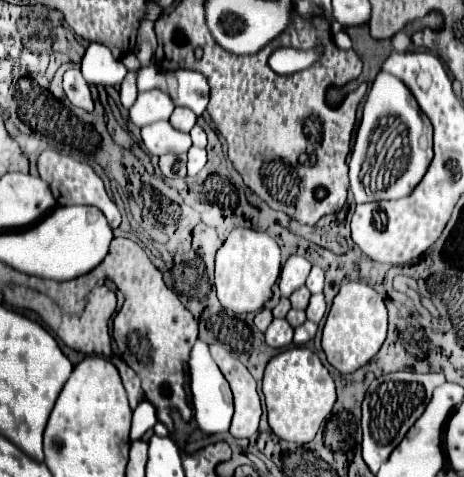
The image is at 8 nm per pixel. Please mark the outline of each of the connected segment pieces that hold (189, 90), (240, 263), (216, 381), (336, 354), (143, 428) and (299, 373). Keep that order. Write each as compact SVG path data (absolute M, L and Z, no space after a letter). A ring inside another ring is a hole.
M158 65L142 67L138 73L138 91L160 89L170 95L174 105L192 109L196 115L202 115L208 105L210 87L206 79L190 69L162 71Z
M236 227L216 253L216 291L227 315L260 311L266 299L272 297L272 287L281 270L281 250L278 243L262 231Z
M196 341L192 353L190 353L190 391L192 391L192 407L194 417L198 421L198 427L206 433L226 433L232 421L234 405L232 405L232 391L228 387L228 381L220 373L216 361L212 359L208 345L202 341Z
M358 281L342 285L338 295L334 297L322 333L322 349L328 357L328 363L336 367L342 375L354 373L356 369L364 367L380 351L386 339L386 327L388 311L380 293L376 293L370 285Z
M140 401L138 407L134 409L130 439L132 441L142 439L154 427L154 421L156 421L156 409L154 409L154 405L148 403L148 401Z
M290 347L272 357L266 365L262 391L266 397L268 423L272 431L280 439L292 443L310 443L320 425L330 417L336 401L336 389L328 369L320 363L318 355L306 347Z

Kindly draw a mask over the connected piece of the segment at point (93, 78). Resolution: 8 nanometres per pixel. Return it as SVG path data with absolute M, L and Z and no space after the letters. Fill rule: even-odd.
M92 43L82 59L82 75L92 85L120 85L126 75L126 67L122 61L112 57L110 49L100 43Z

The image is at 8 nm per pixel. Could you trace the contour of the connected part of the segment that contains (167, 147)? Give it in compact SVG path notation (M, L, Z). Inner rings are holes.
M156 121L142 127L142 141L152 155L188 153L188 149L192 147L190 135L176 131L168 121Z

